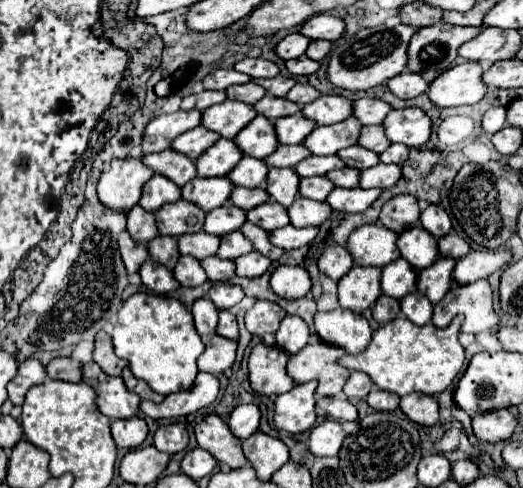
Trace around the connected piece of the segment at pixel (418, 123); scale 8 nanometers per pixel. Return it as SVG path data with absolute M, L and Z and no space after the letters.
M408 107L408 109L390 111L382 127L390 143L404 143L408 147L420 147L430 137L432 121L424 111Z

